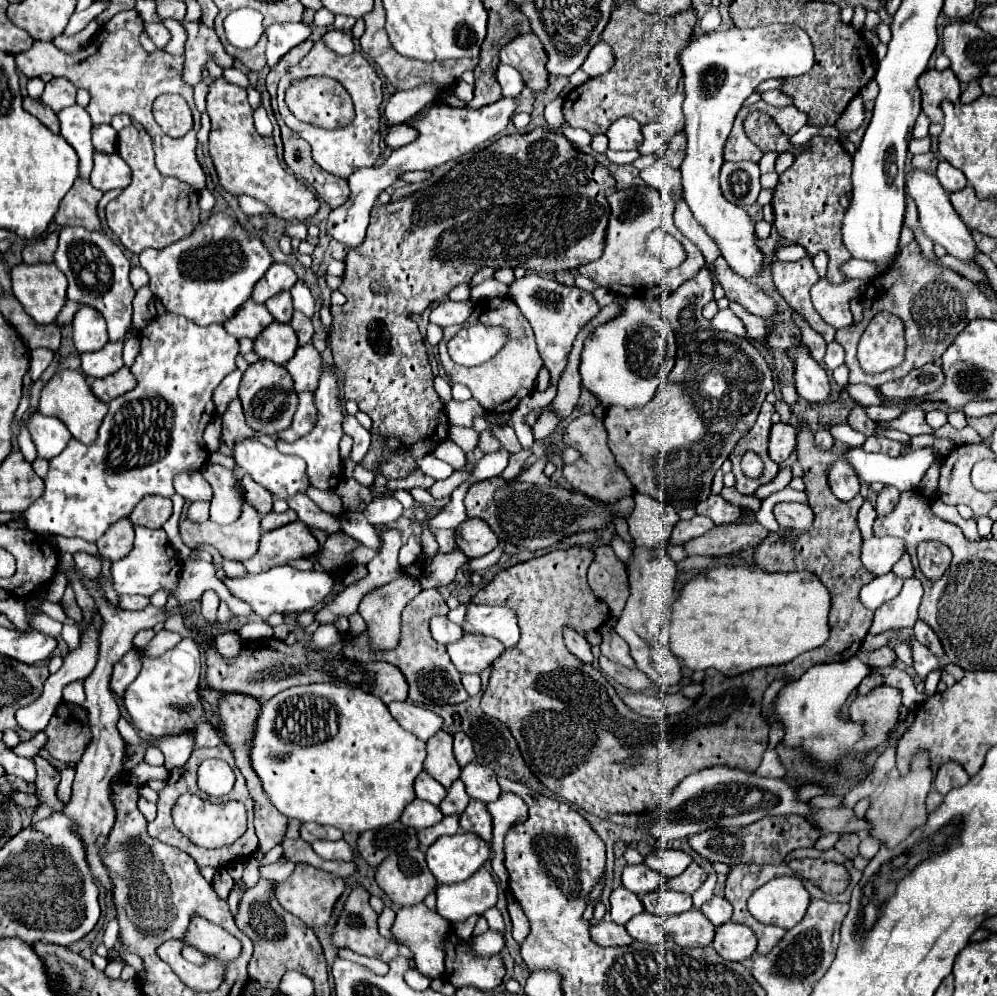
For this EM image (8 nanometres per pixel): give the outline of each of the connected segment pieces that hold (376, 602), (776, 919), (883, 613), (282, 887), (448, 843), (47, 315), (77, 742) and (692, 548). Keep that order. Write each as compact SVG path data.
M414 564L412 566L404 566L400 570L400 578L396 578L396 580L392 580L388 584L368 592L362 598L362 602L360 602L362 604L362 618L364 618L364 622L368 626L368 638L370 638L370 644L372 644L370 648L372 650L386 652L386 650L398 646L398 640L400 640L400 614L406 608L406 604L416 594L420 594L420 590L422 590L420 582L418 582L420 574L422 574L420 566L414 566Z
M796 876L772 878L760 886L748 900L750 914L762 924L774 924L784 930L796 926L810 904L810 894Z
M906 578L902 592L896 600L884 604L874 612L874 622L870 626L870 634L880 634L890 628L912 628L918 620L918 608L923 597L923 586L918 578Z
M302 862L296 864L296 868L288 880L274 884L274 894L276 894L276 900L280 902L280 906L286 912L304 920L304 924L308 924L308 928L320 928L330 920L334 904L344 894L344 890L346 890L346 882L342 878L334 876L332 872L316 870Z
M476 834L442 836L426 850L426 862L430 872L440 884L452 884L456 880L470 878L490 856L488 844Z
M18 264L12 268L12 292L38 324L52 324L66 300L66 276L56 264Z
M62 702L46 726L46 752L60 762L78 762L90 742L90 728L84 708Z
M734 522L734 524L718 524L706 534L684 544L688 554L730 554L742 552L748 548L756 548L768 530L758 522Z

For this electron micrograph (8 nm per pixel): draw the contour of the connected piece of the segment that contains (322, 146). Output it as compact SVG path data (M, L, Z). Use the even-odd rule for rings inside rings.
M318 40L312 46L312 50L294 68L290 68L290 72L278 84L278 110L280 110L280 116L284 118L284 124L290 130L294 130L296 134L300 134L312 146L312 158L318 166L322 166L326 172L340 176L340 178L348 178L358 168L374 166L376 158L380 156L380 146L378 146L380 118L382 118L380 106L382 106L382 86L380 86L380 78L378 78L376 70L372 68L372 64L360 52L352 52L348 56L338 56L332 50L328 50L322 40ZM312 76L330 76L330 78L338 80L350 92L350 96L354 100L354 108L356 108L356 118L348 128L320 130L320 128L312 128L310 124L304 124L292 116L292 112L288 110L288 106L284 102L286 90L296 80L304 80L304 78L312 78Z

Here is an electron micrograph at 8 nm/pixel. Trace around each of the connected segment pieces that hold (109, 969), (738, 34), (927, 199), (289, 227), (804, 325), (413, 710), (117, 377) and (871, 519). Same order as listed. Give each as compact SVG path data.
M110 952L110 954L114 956L114 960L108 962L104 974L106 974L108 978L112 978L112 980L118 980L118 978L120 978L120 972L122 972L122 968L124 968L124 962L120 960L120 956L118 956L116 952Z
M770 24L770 26L760 26L760 28L750 28L750 30L740 30L740 28L728 28L728 30L716 30L710 34L702 34L700 38L692 38L688 48L682 50L680 54L680 64L684 72L684 116L686 116L686 134L688 134L688 148L686 148L686 158L680 166L682 172L682 186L684 186L684 200L688 208L692 210L694 218L698 224L706 230L708 236L718 244L724 260L728 266L740 274L746 280L754 280L762 274L764 268L764 254L756 246L756 232L754 232L754 222L748 216L748 212L736 204L730 204L720 190L720 168L722 168L722 148L724 142L732 130L732 122L742 108L744 100L758 88L764 80L768 78L792 78L792 76L802 76L808 74L810 68L814 66L814 50L810 44L808 34L800 30L796 24Z
M914 170L912 174L908 174L906 178L906 186L908 186L908 194L914 198L916 206L918 206L918 214L920 214L920 228L922 232L934 242L946 248L946 252L958 260L970 262L974 264L976 256L980 254L980 250L976 248L968 226L960 220L960 216L956 214L956 210L952 208L950 200L948 200L948 192L940 186L940 182L936 180L936 176Z
M298 222L298 224L286 224L282 234L290 236L290 238L300 238L304 240L306 238L306 222Z
M792 310L792 320L794 320L794 324L800 328L802 340L810 346L812 356L814 356L818 362L822 362L822 360L824 360L824 354L826 354L826 342L824 342L824 338L822 338L816 330L812 330L810 324L808 324L800 314L796 314L794 310Z
M390 702L388 710L402 728L416 734L424 742L442 728L442 718L422 706L410 702Z
M122 366L118 372L110 374L108 378L98 378L92 382L92 392L102 400L102 402L110 402L114 398L118 398L120 394L132 390L136 386L136 378L132 376L128 366Z
M864 500L863 505L858 511L858 527L863 539L871 538L873 533L873 524L877 518L877 513L873 505L868 500Z

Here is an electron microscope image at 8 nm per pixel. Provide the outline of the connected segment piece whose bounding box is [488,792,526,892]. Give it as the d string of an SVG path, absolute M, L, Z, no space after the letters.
M502 792L500 798L496 802L488 804L488 812L494 818L494 842L492 842L492 868L496 872L496 876L500 881L500 886L504 888L504 892L509 890L509 876L504 868L504 854L502 854L502 840L504 840L504 832L526 820L526 804L520 796L512 794L512 792Z

